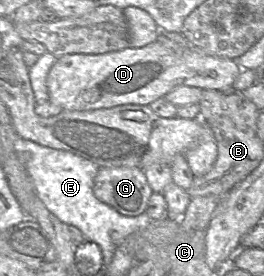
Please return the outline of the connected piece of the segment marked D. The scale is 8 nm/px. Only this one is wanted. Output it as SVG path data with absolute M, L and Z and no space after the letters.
M153 42L142 48L127 47L120 51L104 54L66 54L57 58L51 67L46 85L49 102L66 111L90 111L110 109L122 105L149 106L152 102L164 98L178 86L195 87L201 90L230 91L242 69L236 60L210 56L189 43L184 51L174 51L160 42Z

